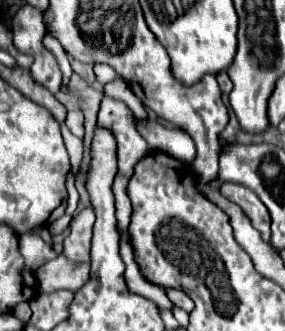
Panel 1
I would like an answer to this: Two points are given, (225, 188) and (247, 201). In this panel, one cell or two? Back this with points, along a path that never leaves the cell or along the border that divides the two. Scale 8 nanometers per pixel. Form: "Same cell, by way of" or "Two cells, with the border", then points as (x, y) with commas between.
Same cell, by way of (236, 194)

